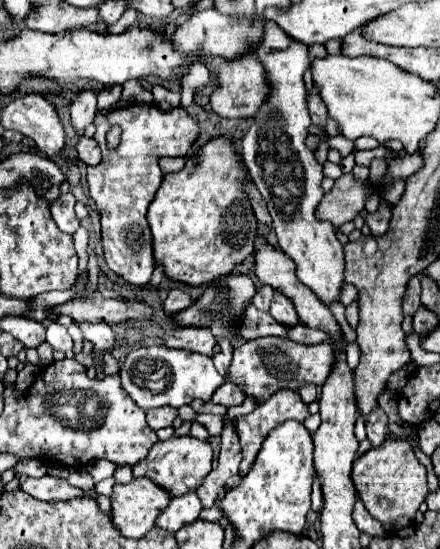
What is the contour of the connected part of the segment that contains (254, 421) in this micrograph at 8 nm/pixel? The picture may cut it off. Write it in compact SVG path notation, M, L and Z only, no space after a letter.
M280 390L272 394L264 404L256 406L254 412L236 420L236 432L244 454L240 462L240 476L246 476L252 468L250 464L256 460L256 454L260 452L268 432L290 418L304 422L308 418L308 406L302 402L298 392Z

